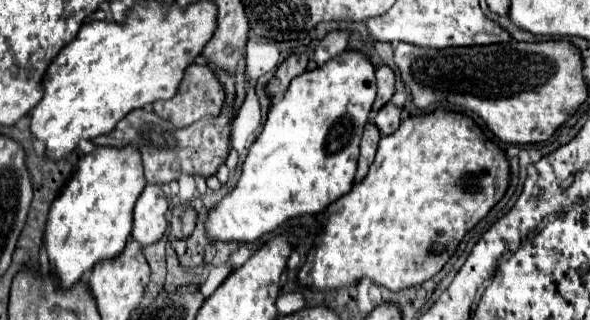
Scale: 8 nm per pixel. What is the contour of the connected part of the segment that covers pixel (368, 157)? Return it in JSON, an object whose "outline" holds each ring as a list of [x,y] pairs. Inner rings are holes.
{"outline":[[[369,122],[369,124],[365,126],[363,138],[361,138],[361,156],[359,156],[359,166],[357,166],[355,182],[359,182],[359,180],[367,174],[367,170],[369,170],[369,166],[371,166],[375,154],[377,154],[377,144],[379,144],[379,140],[381,140],[379,128]]]}

